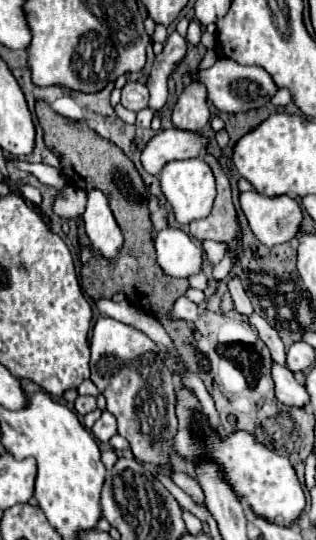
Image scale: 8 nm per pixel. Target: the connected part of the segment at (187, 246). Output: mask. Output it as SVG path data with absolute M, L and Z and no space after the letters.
M166 227L162 231L154 231L152 241L158 265L168 275L186 277L192 273L200 273L200 265L204 261L202 251L192 243L192 239L184 231Z

